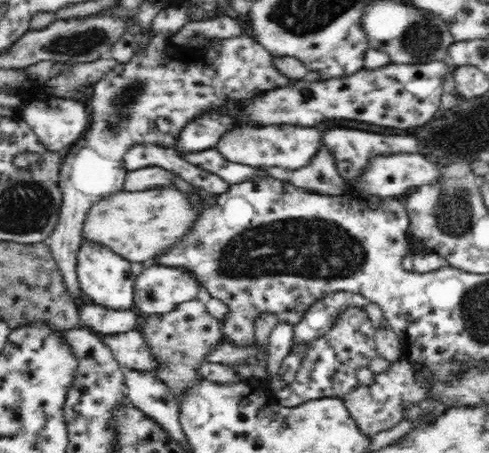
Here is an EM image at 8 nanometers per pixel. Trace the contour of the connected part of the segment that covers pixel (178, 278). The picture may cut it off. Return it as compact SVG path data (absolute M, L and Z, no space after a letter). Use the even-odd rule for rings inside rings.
M149 264L135 277L133 304L146 314L169 313L175 306L200 296L206 297L203 285L179 266Z

